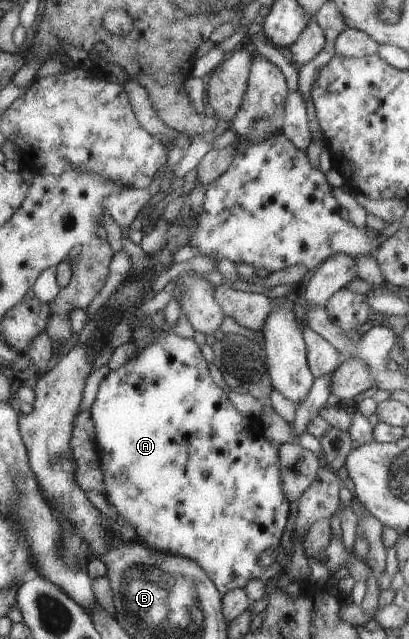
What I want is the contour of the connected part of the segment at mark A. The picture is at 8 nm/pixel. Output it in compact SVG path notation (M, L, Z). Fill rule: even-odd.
M171 331L161 332L153 342L141 351L137 351L136 355L130 358L126 365L110 371L105 376L99 387L92 411L98 428L98 445L108 488L107 499L109 503L116 507L120 515L119 522L123 520L123 524L131 524L135 528L138 541L146 547L179 555L200 564L200 567L208 573L208 577L213 581L213 584L216 584L216 587L220 589L221 594L225 594L236 588L244 588L253 578L262 580L266 584L283 571L283 565L279 563L263 568L263 566L259 566L257 558L259 558L259 552L279 546L281 536L283 536L285 526L287 526L287 518L289 518L289 502L287 502L287 497L282 489L279 458L279 447L281 445L275 443L275 452L273 452L272 442L263 438L261 434L257 438L255 418L243 415L243 424L241 424L241 412L229 400L223 389L213 382L213 378L209 376L205 359L202 350L193 341L193 338L184 338Z

